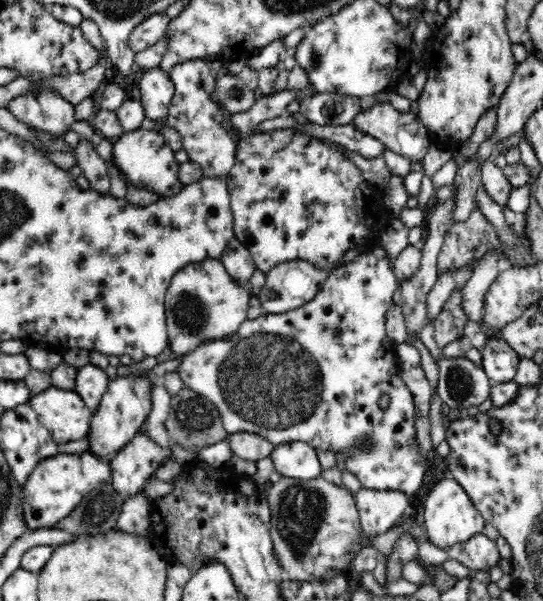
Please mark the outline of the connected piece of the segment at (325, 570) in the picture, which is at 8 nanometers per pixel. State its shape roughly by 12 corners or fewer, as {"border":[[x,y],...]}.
{"border":[[282,477],[267,501],[285,578],[328,583],[360,550],[387,556],[414,517],[370,537],[353,494]]}

